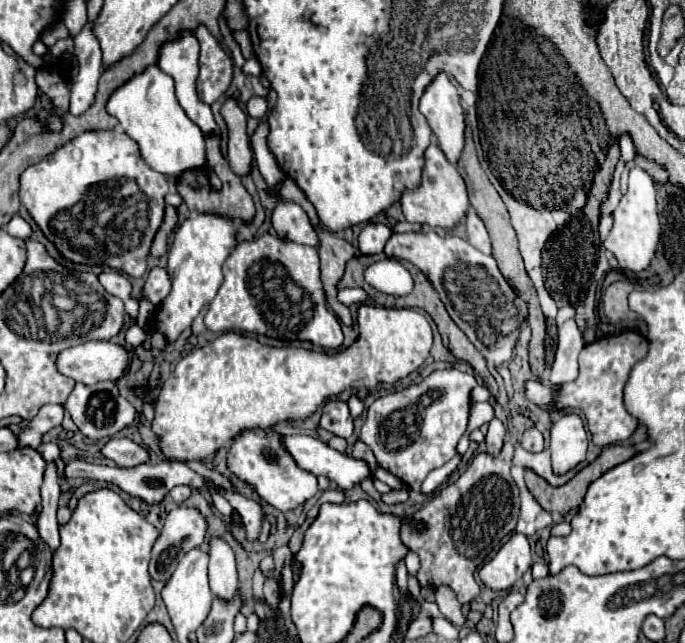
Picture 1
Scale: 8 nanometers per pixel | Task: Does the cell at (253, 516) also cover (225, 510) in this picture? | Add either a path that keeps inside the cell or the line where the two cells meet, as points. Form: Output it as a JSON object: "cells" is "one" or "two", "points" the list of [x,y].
{"cells":"two","points":[[213,485],[214,489],[231,504],[234,511]]}

